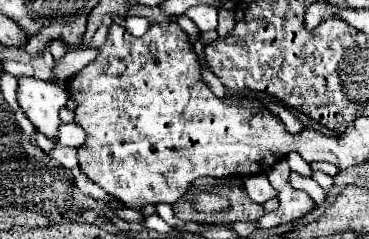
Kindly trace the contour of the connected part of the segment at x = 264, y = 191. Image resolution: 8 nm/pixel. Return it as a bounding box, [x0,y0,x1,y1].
[244,174,278,204]

